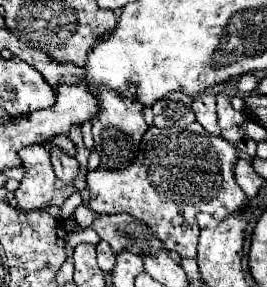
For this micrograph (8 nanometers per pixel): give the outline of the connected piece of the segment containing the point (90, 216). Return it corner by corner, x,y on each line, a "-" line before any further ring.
81,204
81,206
77,206
75,210
75,220
79,222
79,226
81,228
87,228
87,226
91,226
91,222
97,218
97,214
93,212
93,210
89,210
85,204

